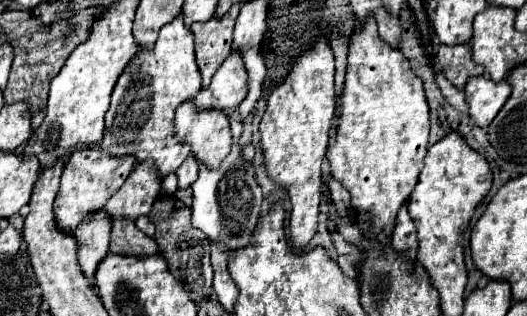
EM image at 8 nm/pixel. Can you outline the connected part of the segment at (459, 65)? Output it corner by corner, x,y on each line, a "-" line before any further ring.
439,45
437,63
441,65
443,75
461,91
469,77
483,75
483,67
475,65
471,59
469,45

